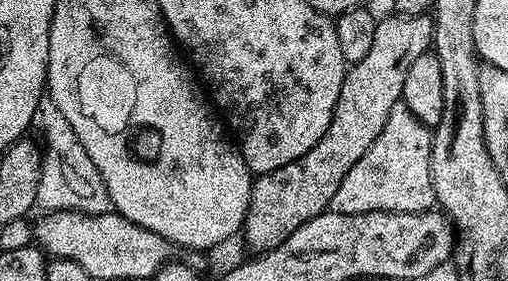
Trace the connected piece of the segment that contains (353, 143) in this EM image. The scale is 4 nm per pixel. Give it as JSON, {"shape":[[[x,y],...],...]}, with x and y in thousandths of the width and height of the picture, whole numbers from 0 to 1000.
{"shape":[[[768,57],[770,64],[748,60],[738,85],[734,114],[734,160],[726,171],[726,189],[711,217],[697,224],[685,246],[679,285],[671,299],[671,342],[656,384],[656,427],[648,427],[648,456],[600,555],[577,569],[577,584],[561,584],[561,598],[545,598],[528,619],[508,623],[494,655],[494,708],[490,712],[490,754],[478,786],[474,847],[486,858],[486,875],[504,907],[518,904],[526,890],[545,883],[593,797],[616,783],[616,769],[634,762],[657,722],[663,698],[663,669],[671,669],[671,641],[687,626],[687,598],[719,555],[719,541],[750,484],[750,456],[766,427],[766,399],[776,377],[787,374],[793,317],[797,313],[797,256],[805,256],[805,238],[821,199],[843,189],[848,164],[848,103],[852,78],[846,60],[827,57],[821,64],[795,64],[791,57]]]}

